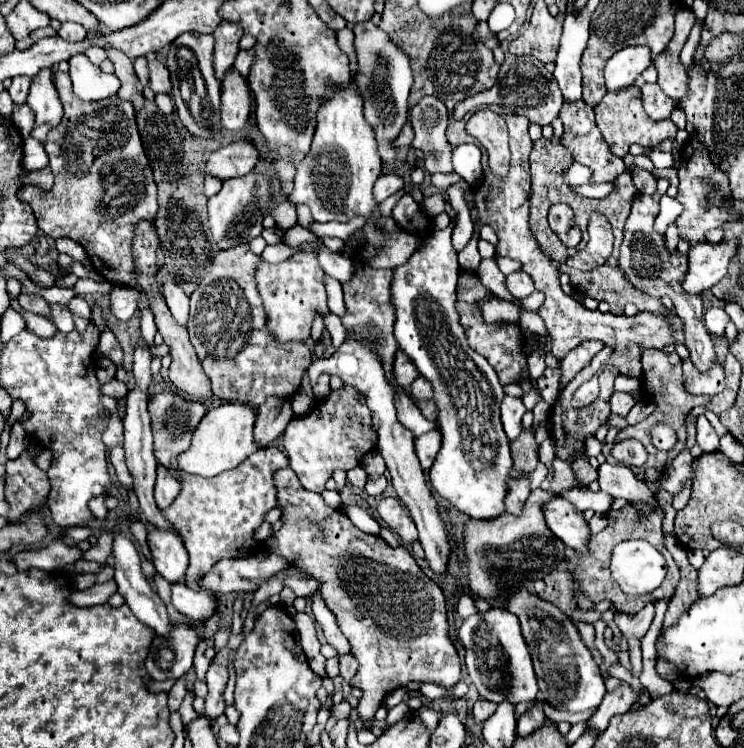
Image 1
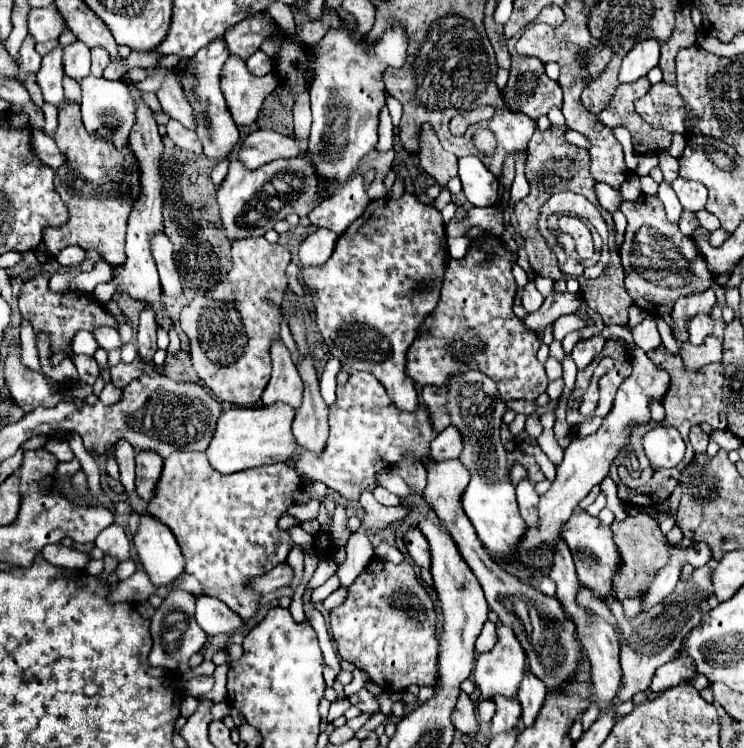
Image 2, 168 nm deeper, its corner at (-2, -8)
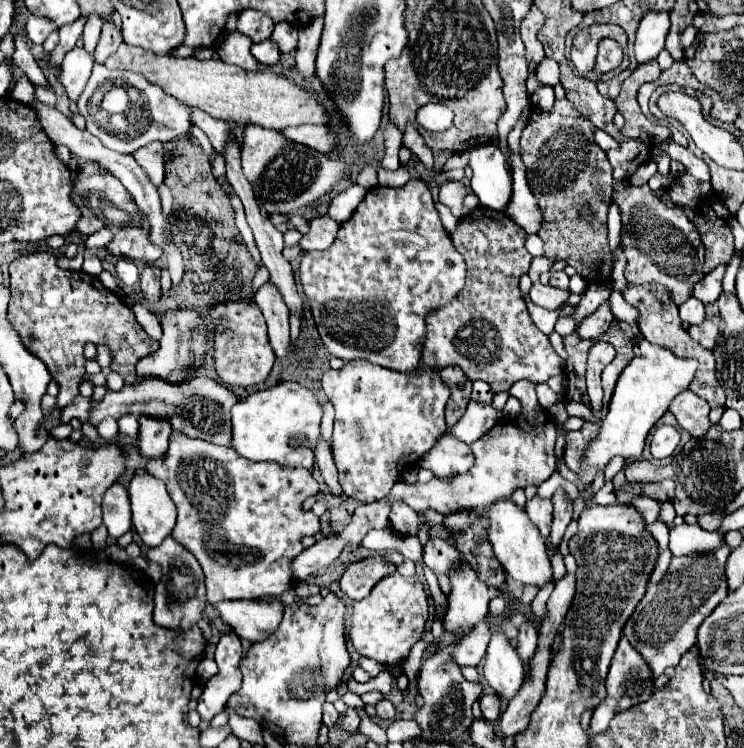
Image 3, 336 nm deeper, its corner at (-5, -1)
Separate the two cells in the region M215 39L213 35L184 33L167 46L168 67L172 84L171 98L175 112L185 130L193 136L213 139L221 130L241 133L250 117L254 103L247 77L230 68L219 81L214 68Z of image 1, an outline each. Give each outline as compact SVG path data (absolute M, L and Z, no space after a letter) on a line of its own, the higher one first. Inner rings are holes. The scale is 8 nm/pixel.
M184 33L167 46L168 67L172 84L171 98L175 112L185 130L193 136L213 139L223 129L221 122L221 86L214 68L213 35Z
M230 68L221 80L221 122L225 130L241 133L254 103L247 77Z

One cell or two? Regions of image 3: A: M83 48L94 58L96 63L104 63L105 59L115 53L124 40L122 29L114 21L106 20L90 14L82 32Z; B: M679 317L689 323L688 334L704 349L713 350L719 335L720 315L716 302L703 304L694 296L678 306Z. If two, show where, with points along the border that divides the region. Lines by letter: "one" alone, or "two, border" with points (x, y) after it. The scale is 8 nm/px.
A: two, border (105, 21), (102, 24), (96, 42), (93, 53), (94, 57)
B: two, border (704, 304), (702, 320), (690, 325)

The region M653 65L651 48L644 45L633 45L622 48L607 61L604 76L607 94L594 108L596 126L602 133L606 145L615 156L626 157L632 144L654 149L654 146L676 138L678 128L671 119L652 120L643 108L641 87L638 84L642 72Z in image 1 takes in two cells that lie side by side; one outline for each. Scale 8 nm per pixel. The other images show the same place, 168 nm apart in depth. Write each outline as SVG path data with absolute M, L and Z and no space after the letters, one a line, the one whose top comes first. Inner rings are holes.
M627 46L615 52L604 68L607 91L621 90L638 83L642 72L651 65L653 56L648 46Z
M638 83L625 86L621 90L607 91L602 101L594 108L594 113L596 126L602 133L606 145L619 158L626 157L632 144L640 144L653 150L654 146L665 140L675 141L678 132L676 124L671 119L652 120L646 114L641 100L641 87Z

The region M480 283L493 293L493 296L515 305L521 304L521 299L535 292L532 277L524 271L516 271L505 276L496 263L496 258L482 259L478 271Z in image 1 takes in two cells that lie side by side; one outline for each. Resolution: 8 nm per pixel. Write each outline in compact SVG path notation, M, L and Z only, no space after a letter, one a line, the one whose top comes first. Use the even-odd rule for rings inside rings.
M496 258L482 259L478 271L475 274L478 276L480 283L493 293L493 296L506 300L515 305L521 304L521 300L512 296L507 290L506 276L501 272L496 263Z
M516 271L513 274L509 274L509 276L506 277L505 284L507 284L507 290L510 291L512 296L520 300L527 298L527 296L535 292L532 277L524 271Z

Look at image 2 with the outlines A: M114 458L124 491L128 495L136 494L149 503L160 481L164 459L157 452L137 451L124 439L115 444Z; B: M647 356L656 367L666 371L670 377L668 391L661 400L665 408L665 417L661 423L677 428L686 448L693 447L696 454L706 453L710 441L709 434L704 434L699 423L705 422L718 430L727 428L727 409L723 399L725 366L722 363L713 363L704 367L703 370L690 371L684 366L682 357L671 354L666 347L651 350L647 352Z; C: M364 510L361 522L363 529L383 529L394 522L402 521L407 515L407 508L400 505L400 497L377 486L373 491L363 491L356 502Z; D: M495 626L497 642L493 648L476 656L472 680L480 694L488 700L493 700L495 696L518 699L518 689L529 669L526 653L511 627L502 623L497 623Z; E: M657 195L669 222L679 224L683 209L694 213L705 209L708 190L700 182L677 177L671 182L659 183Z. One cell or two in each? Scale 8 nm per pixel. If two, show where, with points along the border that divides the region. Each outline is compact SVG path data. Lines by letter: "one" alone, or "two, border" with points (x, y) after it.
A: two, border (137, 451), (134, 456), (136, 493)
B: two, border (698, 425), (695, 424), (688, 431), (689, 442), (693, 446)
C: two, border (373, 491), (373, 497), (379, 503), (387, 506), (399, 505)
D: one
E: two, border (670, 182), (670, 187), (677, 195), (677, 199), (683, 208)

